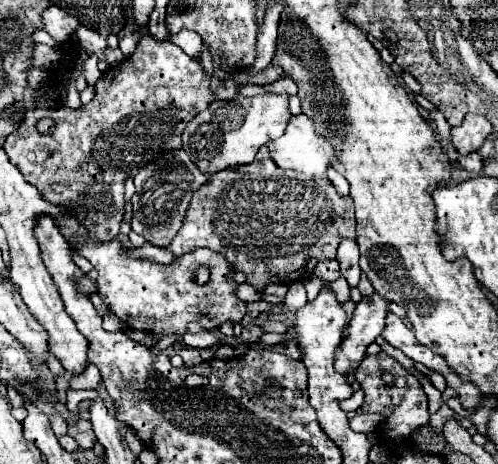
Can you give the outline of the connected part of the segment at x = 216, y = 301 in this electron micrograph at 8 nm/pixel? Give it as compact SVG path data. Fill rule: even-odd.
M79 236L77 242L69 244L73 254L85 256L99 270L99 296L129 328L155 334L185 334L187 322L199 322L205 328L217 328L225 320L241 322L245 316L247 304L233 296L235 282L229 280L233 268L227 264L227 260L223 260L223 256L215 252L201 248L177 256L171 264L159 264L147 258L133 258L129 248L125 248L119 238L99 242L95 238ZM201 266L207 266L211 272L211 280L203 286L195 282L195 272Z

